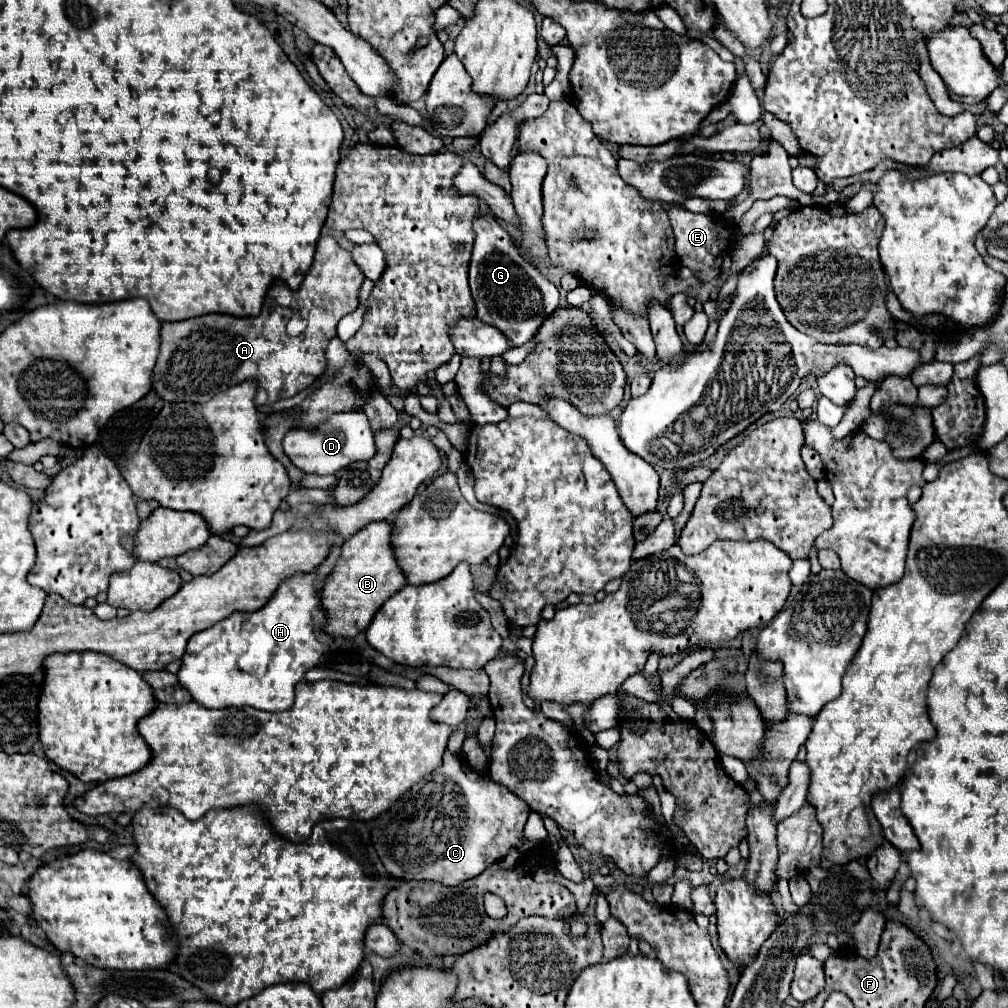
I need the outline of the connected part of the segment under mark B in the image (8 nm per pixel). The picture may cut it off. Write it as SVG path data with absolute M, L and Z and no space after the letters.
M373 522L361 532L357 532L351 540L347 540L341 548L341 556L331 570L329 578L325 580L321 602L327 612L327 624L325 632L329 636L355 636L368 627L375 612L383 606L387 598L391 598L395 592L399 592L407 578L399 570L391 544L391 524L389 522Z

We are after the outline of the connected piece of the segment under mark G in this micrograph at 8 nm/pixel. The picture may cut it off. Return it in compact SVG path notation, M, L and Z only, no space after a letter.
M487 212L485 216L477 216L473 222L473 230L475 230L475 242L473 242L473 254L469 264L469 286L475 300L477 318L501 330L501 334L511 340L511 346L519 348L535 336L539 324L543 324L543 320L551 316L551 312L559 306L559 290L553 282L543 278L541 272L531 262L523 258L517 242L499 226L499 222L491 212Z

